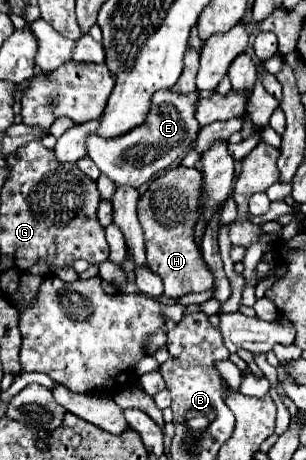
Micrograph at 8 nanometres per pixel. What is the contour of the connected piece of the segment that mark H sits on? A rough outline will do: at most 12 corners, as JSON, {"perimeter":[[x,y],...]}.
{"perimeter":[[175,167],[141,195],[147,263],[165,297],[213,277],[193,243],[199,169]]}

